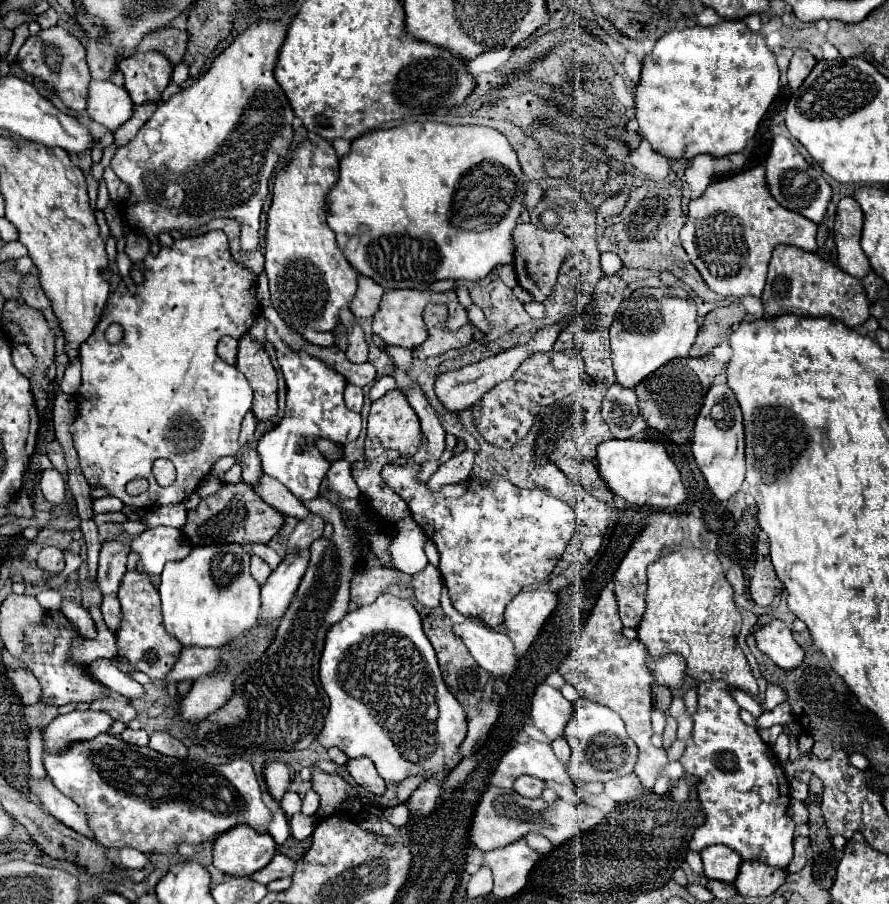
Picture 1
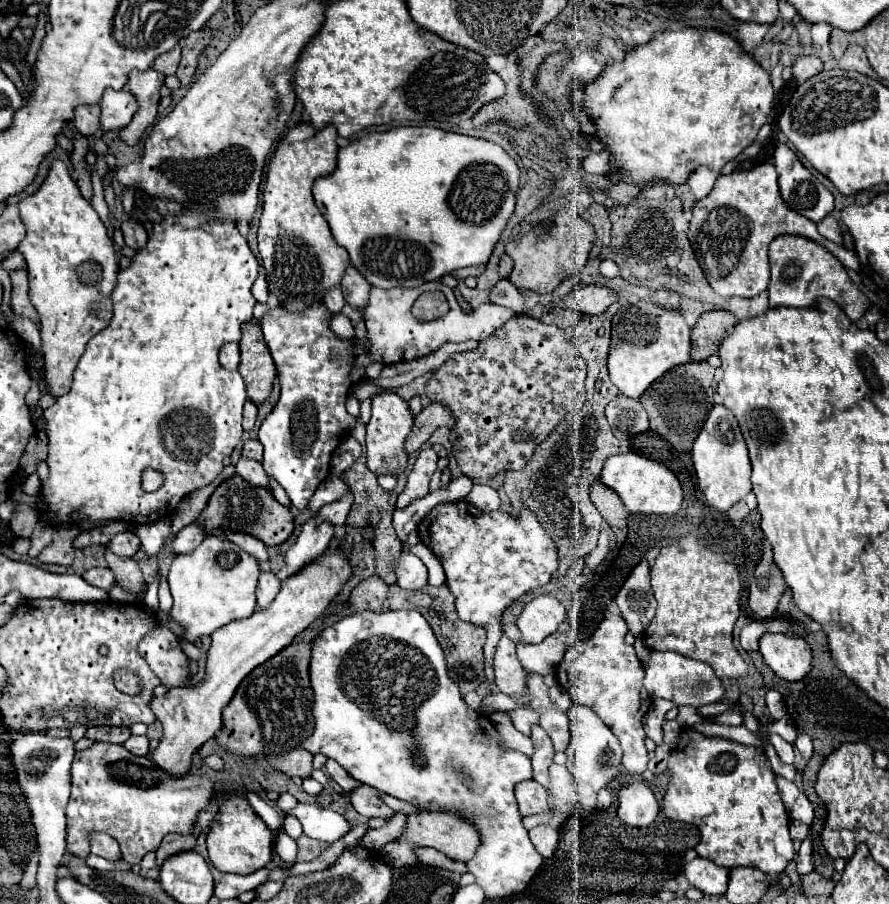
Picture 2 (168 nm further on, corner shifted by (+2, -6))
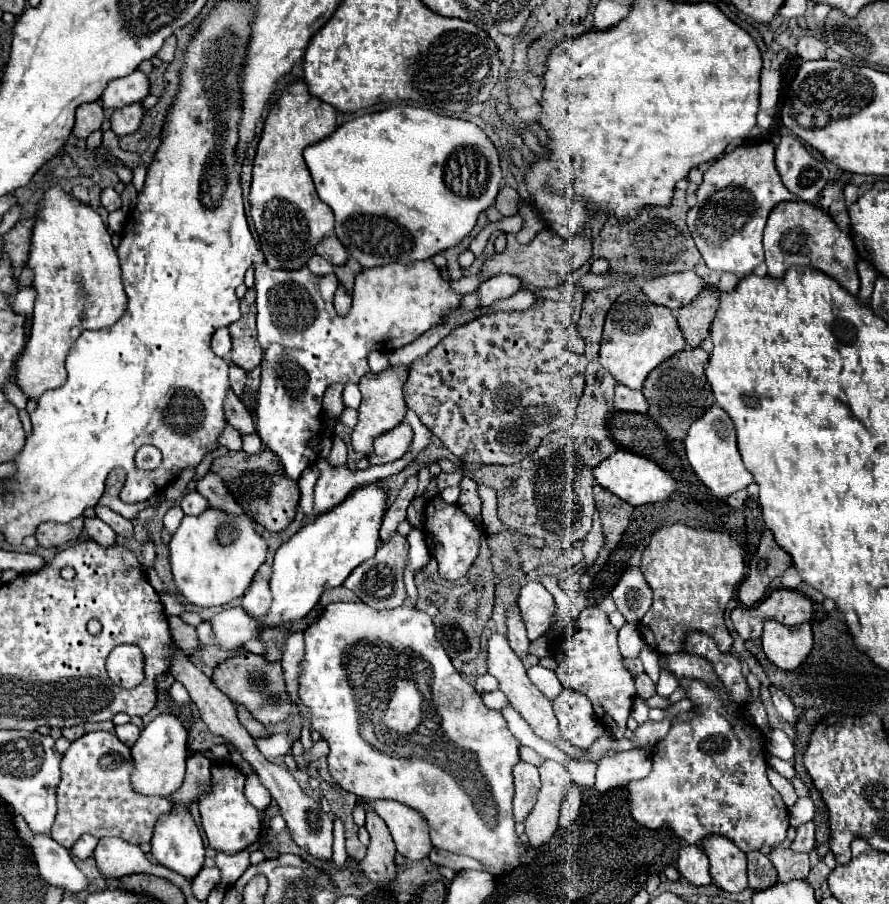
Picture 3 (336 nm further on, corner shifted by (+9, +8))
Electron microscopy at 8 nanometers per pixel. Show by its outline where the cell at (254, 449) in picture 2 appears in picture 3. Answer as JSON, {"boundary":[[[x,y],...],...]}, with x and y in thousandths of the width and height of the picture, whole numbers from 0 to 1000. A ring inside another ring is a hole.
{"boundary":[[[261,431],[254,436],[254,465],[270,480],[283,480],[288,476],[283,458],[279,456],[279,451],[272,447],[272,442]]]}

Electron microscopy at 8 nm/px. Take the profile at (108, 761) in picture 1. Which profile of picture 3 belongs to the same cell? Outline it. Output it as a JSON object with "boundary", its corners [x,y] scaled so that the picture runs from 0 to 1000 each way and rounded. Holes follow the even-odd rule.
{"boundary":[[[101,810],[83,819],[67,845],[67,867],[63,872],[65,900],[58,927],[76,940],[90,923],[103,923],[108,927],[133,925],[146,934],[169,931],[175,907],[191,898],[193,889],[187,883],[153,878],[146,872],[146,854],[146,827],[128,810]]]}

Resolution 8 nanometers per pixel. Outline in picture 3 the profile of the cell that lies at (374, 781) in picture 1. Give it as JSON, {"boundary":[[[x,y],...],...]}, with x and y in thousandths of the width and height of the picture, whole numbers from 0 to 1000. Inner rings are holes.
{"boundary":[[[414,892],[412,896],[412,918],[416,923],[416,936],[407,951],[407,965],[418,978],[436,980],[445,971],[443,956],[443,931],[430,905],[425,905]]]}

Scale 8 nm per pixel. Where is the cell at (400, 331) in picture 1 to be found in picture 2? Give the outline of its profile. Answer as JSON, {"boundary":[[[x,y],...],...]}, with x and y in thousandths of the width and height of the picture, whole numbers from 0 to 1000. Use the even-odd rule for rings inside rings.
{"boundary":[[[480,312],[469,319],[417,319],[415,336],[411,341],[411,378],[399,374],[379,374],[370,365],[372,345],[363,336],[350,338],[339,347],[330,347],[312,338],[294,356],[316,427],[316,438],[309,454],[296,465],[291,473],[291,489],[298,496],[298,504],[294,511],[298,522],[318,538],[318,542],[327,551],[327,558],[341,564],[348,558],[354,540],[370,527],[372,500],[402,469],[402,462],[390,456],[388,442],[393,438],[393,427],[406,423],[413,416],[413,400],[458,400],[494,387],[494,383],[498,383],[501,378],[541,378],[577,350],[577,343],[559,336],[543,336],[539,338],[539,343],[530,343],[530,347],[525,347],[514,336],[510,321],[496,312]],[[485,321],[498,323],[505,332],[507,343],[498,352],[492,352],[487,356],[469,356],[462,347],[462,338],[474,325]]]}

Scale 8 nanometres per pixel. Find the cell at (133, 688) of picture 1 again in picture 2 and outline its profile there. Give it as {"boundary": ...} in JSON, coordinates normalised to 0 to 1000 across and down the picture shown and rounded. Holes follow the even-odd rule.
{"boundary":[[[368,608],[368,613],[352,619],[334,637],[318,642],[316,653],[303,673],[289,675],[276,686],[258,688],[251,695],[242,697],[242,701],[237,704],[237,715],[233,719],[228,752],[217,761],[192,761],[183,772],[170,774],[170,785],[183,801],[183,816],[177,830],[168,832],[168,838],[190,856],[210,856],[217,832],[246,810],[249,785],[253,783],[253,779],[260,777],[271,752],[285,739],[325,715],[325,710],[330,710],[336,699],[341,699],[352,686],[357,686],[393,637],[395,626],[390,613]]]}

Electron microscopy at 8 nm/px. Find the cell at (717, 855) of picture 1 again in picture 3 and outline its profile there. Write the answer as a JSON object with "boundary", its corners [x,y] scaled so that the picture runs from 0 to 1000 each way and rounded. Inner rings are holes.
{"boundary":[[[769,936],[765,938],[760,960],[767,971],[783,980],[796,980],[801,978],[799,962],[796,962],[796,949],[792,947],[787,936]]]}

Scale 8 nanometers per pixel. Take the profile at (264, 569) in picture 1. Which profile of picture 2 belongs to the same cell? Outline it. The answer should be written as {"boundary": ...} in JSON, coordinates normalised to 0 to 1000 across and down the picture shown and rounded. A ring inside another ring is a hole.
{"boundary":[[[294,631],[289,644],[289,673],[300,673],[316,650],[316,642],[305,631]]]}

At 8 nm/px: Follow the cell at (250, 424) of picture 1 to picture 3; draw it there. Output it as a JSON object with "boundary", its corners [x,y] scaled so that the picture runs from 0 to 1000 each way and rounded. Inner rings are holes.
{"boundary":[[[259,400],[256,418],[259,418],[259,427],[261,427],[261,431],[263,431],[268,438],[272,438],[274,427],[277,427],[277,412],[274,412],[272,407],[265,407],[265,403]]]}

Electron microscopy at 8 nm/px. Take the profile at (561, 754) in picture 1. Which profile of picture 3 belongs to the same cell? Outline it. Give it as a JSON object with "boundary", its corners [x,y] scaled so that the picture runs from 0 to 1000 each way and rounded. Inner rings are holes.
{"boundary":[[[614,841],[607,847],[607,861],[610,869],[605,876],[605,887],[589,909],[592,925],[598,936],[614,934],[621,927],[621,923],[628,918],[630,892],[643,867],[639,852],[625,841]]]}

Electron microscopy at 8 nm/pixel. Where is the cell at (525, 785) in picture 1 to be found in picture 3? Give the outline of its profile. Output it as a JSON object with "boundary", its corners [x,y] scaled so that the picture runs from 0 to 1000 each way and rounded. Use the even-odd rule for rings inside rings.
{"boundary":[[[583,843],[578,847],[578,905],[589,909],[603,889],[603,878],[607,872],[605,850],[594,843]]]}

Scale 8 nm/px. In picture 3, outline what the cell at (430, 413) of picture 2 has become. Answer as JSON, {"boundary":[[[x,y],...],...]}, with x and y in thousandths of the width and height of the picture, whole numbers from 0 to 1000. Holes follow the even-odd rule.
{"boundary":[[[457,467],[448,469],[439,478],[432,478],[432,482],[425,482],[421,487],[421,502],[414,504],[416,513],[434,513],[452,507],[463,489],[463,482],[466,478]]]}

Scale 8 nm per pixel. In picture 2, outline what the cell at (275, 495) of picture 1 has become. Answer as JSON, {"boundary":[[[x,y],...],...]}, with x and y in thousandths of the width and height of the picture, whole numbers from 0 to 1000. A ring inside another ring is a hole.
{"boundary":[[[271,507],[264,518],[267,518],[267,524],[269,524],[273,531],[278,531],[280,535],[285,535],[285,538],[296,538],[296,540],[305,540],[303,527],[300,527],[300,522],[296,520],[294,511]]]}

